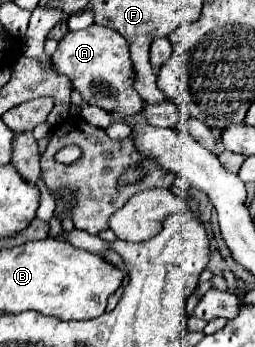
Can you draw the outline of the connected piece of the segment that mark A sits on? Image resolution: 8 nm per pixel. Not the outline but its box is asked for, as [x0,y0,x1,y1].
[53,24,143,114]

